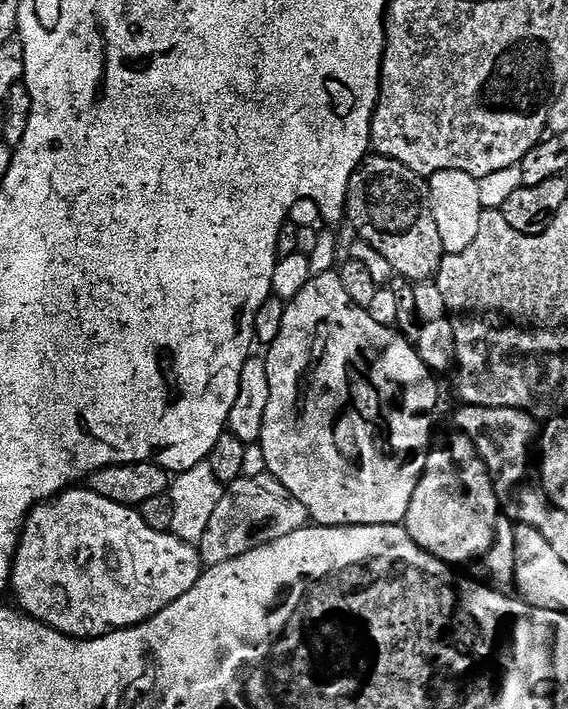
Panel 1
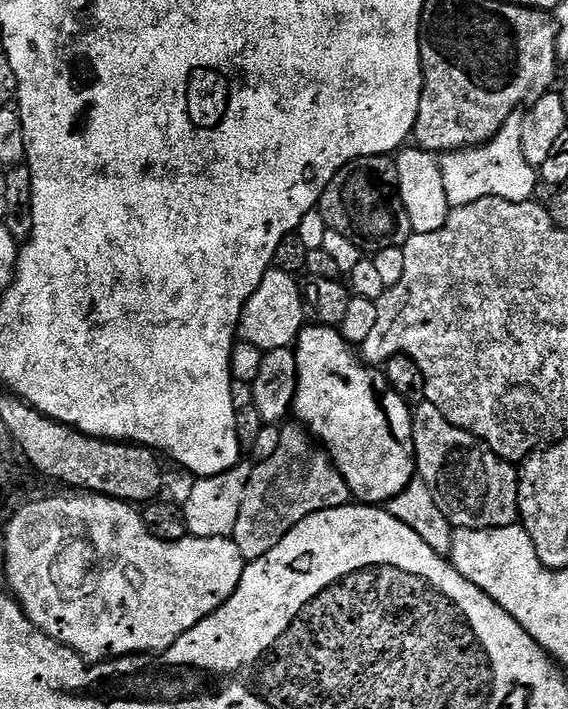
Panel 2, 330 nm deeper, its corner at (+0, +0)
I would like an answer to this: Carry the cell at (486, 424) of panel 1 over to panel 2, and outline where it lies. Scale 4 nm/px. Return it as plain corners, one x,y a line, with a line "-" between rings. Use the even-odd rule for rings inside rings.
427,402
415,405
412,414
412,454
416,457
418,479
429,488
438,510
445,515
453,529
461,528
505,528
517,523
520,510
520,481
515,463
495,456
475,436
451,424
438,410
438,406

